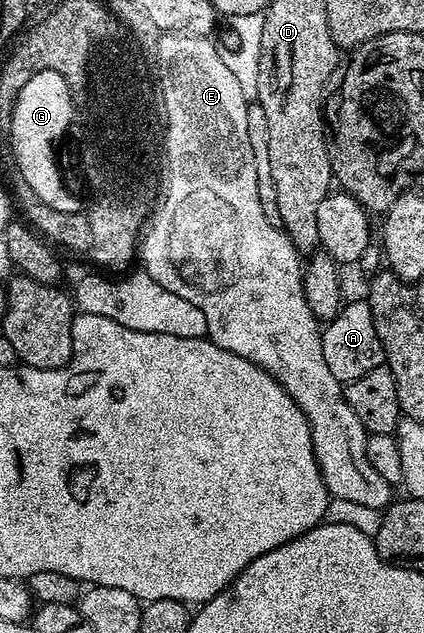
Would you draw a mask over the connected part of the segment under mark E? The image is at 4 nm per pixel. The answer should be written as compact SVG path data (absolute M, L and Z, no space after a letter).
M163 32L159 39L158 46L152 53L154 65L158 68L158 89L162 92L162 105L166 108L164 124L170 128L170 173L164 179L169 184L169 197L163 205L162 213L152 219L152 232L149 241L140 241L141 268L160 287L164 287L173 294L180 295L182 299L188 299L188 303L196 303L200 311L204 311L206 320L206 337L215 341L224 351L232 351L252 363L256 363L265 373L272 374L282 384L284 391L292 395L292 399L304 411L304 415L310 421L310 434L314 444L314 454L318 460L318 470L326 484L326 490L330 492L331 498L348 499L349 502L360 503L361 506L372 507L382 511L391 504L392 486L384 479L380 479L376 467L368 463L368 451L366 450L367 432L364 423L356 419L356 411L348 407L346 390L343 382L328 371L328 363L324 363L324 351L322 350L322 329L320 321L309 307L308 299L305 297L303 285L304 261L298 249L290 242L289 237L279 226L268 223L268 215L264 215L264 207L260 207L260 191L256 187L256 163L252 159L252 143L248 143L248 111L246 106L248 99L240 87L240 82L233 77L232 71L220 55L217 44L210 37L197 37L191 33L168 33Z

